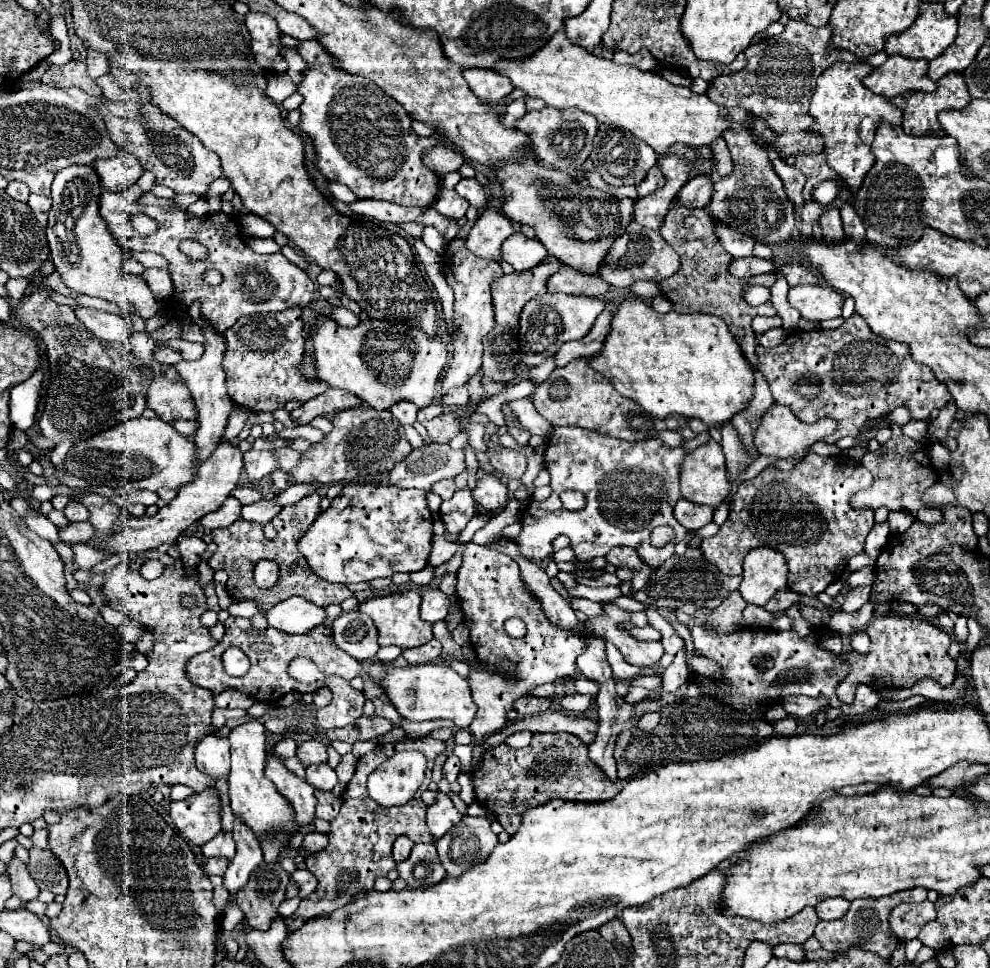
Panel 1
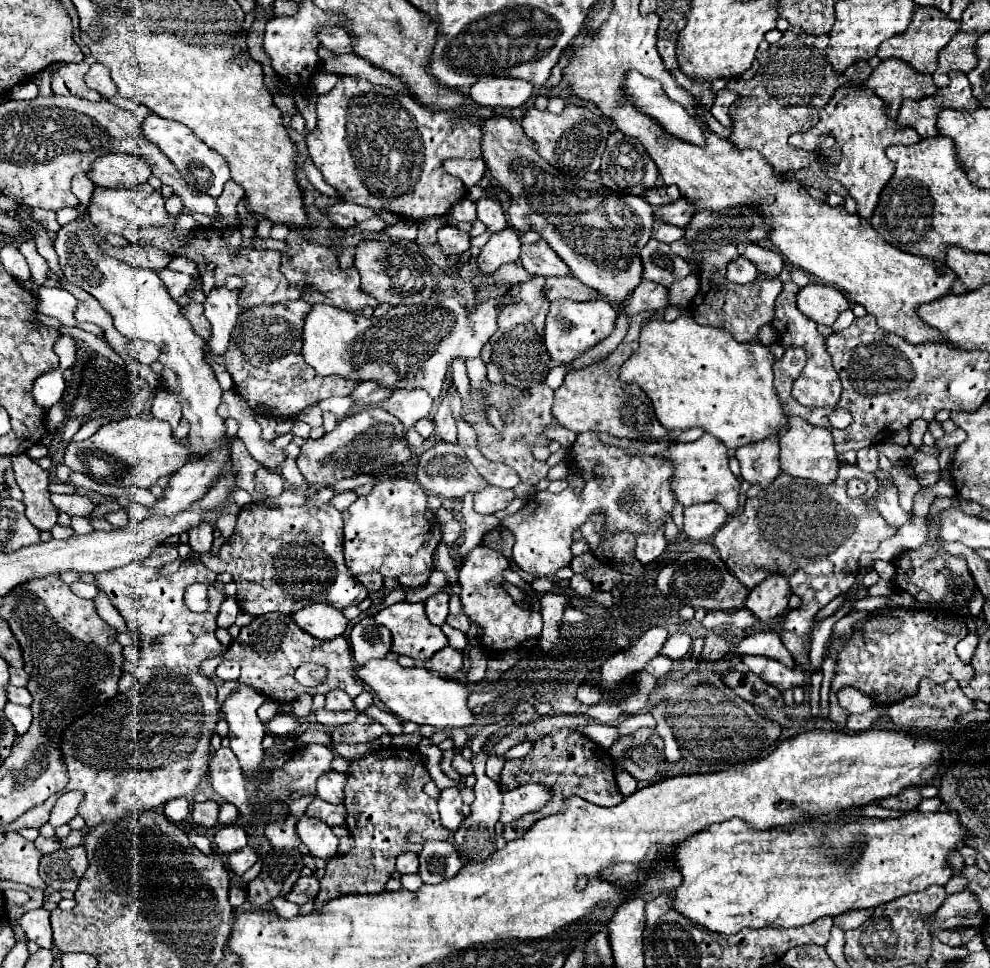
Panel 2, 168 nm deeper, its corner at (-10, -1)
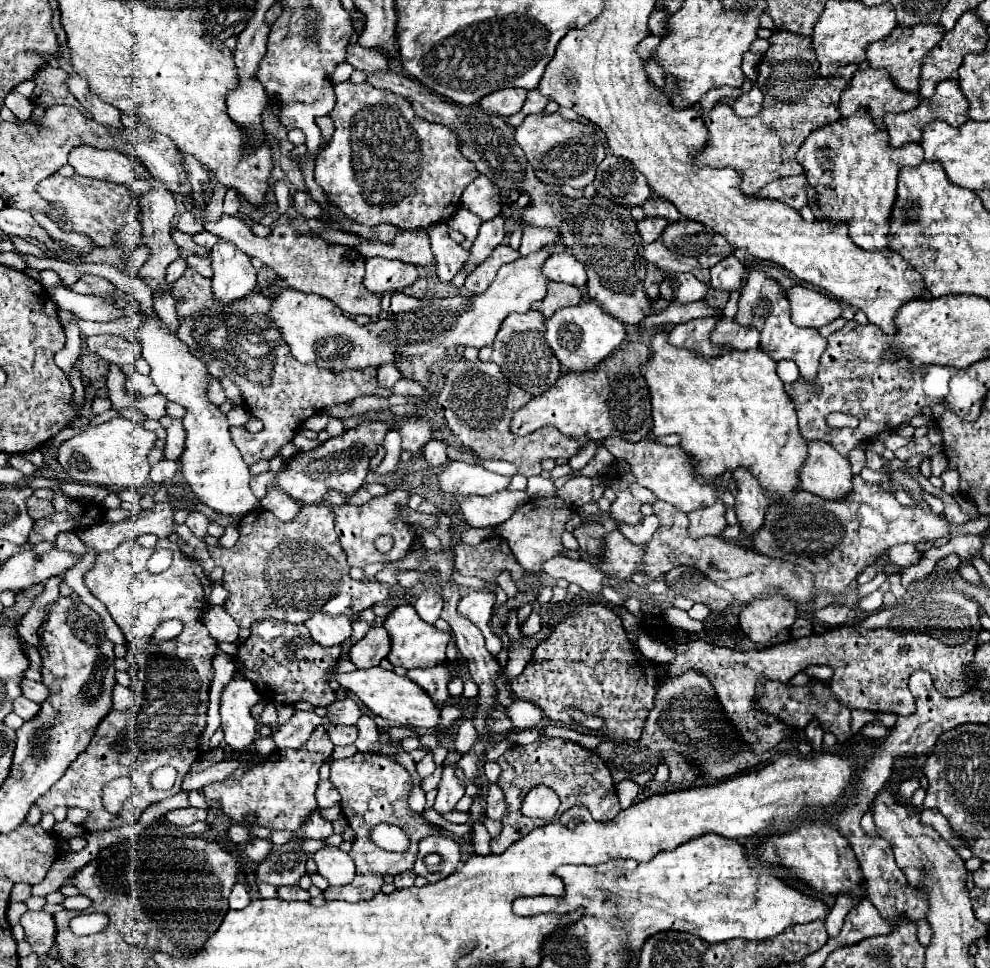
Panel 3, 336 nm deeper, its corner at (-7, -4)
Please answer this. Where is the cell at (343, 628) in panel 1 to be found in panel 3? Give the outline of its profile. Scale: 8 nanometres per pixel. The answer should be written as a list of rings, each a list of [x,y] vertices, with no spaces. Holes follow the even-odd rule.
[[[374,627],[366,633],[364,639],[360,639],[352,651],[350,661],[358,669],[368,669],[380,665],[380,661],[390,653],[390,635],[384,627]]]

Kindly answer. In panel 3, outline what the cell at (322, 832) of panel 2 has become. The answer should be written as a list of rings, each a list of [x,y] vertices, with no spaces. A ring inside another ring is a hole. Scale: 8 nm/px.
[[[326,847],[318,853],[312,855],[312,859],[316,861],[316,871],[334,887],[340,885],[348,885],[354,879],[354,861],[350,859],[348,853],[340,851],[338,847]]]

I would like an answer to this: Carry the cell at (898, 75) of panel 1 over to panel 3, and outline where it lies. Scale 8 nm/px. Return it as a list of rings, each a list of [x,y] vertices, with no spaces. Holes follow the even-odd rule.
[[[864,69],[856,71],[850,85],[842,91],[838,109],[842,119],[848,119],[858,109],[868,109],[874,121],[882,119],[886,113],[910,111],[918,105],[918,93],[900,91],[888,77],[884,69]]]

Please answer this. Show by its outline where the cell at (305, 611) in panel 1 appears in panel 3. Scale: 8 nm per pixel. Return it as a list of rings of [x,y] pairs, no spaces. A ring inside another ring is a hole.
[[[316,613],[304,625],[310,637],[322,647],[342,645],[352,635],[352,621],[348,617],[326,617],[324,613]]]

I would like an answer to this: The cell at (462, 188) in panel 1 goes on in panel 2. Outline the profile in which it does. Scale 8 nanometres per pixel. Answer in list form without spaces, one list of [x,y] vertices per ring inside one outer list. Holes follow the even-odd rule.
[[[479,198],[475,204],[477,204],[477,218],[487,226],[489,232],[499,232],[499,230],[507,228],[505,212],[503,212],[499,200]]]

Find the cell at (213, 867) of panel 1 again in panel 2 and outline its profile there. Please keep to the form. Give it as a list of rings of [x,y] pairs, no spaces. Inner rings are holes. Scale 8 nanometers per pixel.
[[[245,846],[245,848],[229,854],[227,860],[229,860],[229,868],[231,868],[237,876],[241,876],[245,870],[249,870],[249,868],[257,862],[257,852],[255,852],[255,850],[249,850],[249,846]]]

